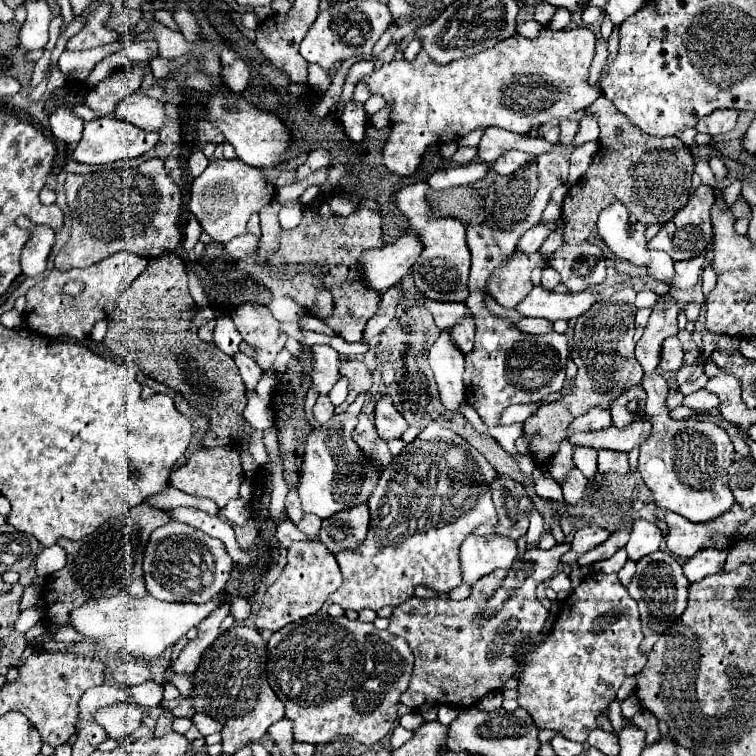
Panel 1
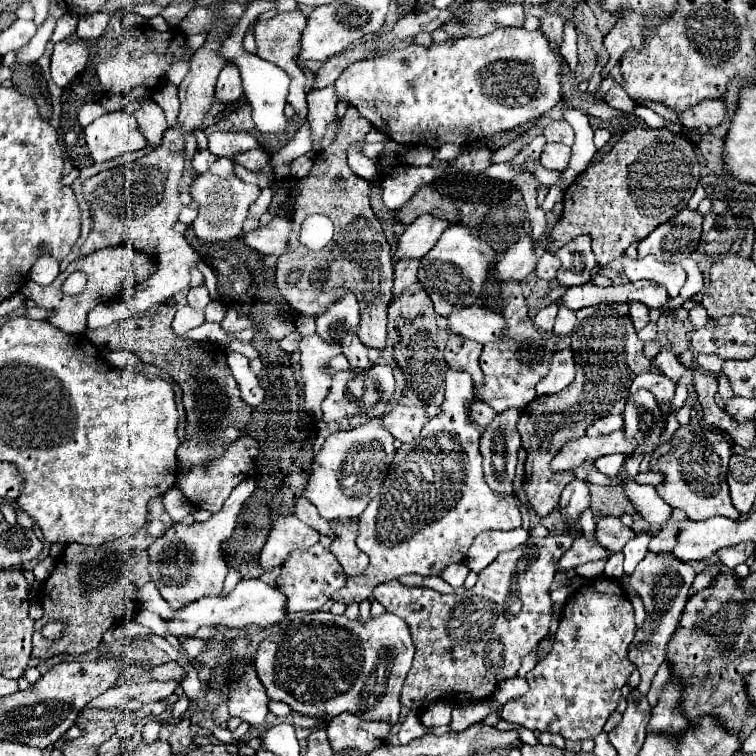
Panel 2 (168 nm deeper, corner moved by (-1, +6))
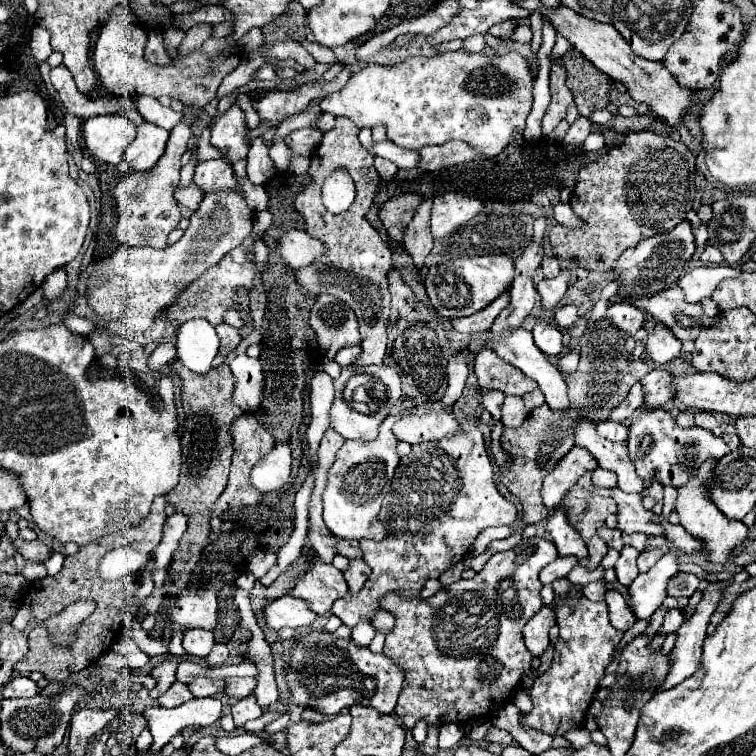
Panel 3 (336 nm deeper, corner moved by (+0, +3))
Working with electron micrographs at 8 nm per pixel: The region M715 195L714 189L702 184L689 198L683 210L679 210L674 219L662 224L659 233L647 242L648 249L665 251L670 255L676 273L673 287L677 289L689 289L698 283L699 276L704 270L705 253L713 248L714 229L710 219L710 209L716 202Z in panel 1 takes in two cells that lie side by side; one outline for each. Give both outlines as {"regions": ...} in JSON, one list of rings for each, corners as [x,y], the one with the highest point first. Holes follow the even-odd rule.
{"regions":[[[[702,184],[689,198],[689,202],[683,207],[683,210],[679,210],[678,214],[674,215],[674,219],[661,225],[659,233],[647,242],[647,248],[665,251],[673,262],[692,259],[713,248],[714,229],[710,219],[710,209],[716,202],[715,195],[714,189],[709,189]]],[[[701,254],[686,261],[674,262],[676,277],[673,287],[684,290],[696,285],[704,270],[705,259],[705,254]]]]}

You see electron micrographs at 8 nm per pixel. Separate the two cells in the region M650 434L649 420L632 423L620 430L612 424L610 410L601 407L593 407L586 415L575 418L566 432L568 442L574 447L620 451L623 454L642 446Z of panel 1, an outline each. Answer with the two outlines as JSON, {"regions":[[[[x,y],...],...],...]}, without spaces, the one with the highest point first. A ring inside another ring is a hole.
{"regions":[[[[593,407],[586,415],[579,416],[571,422],[566,436],[572,433],[608,430],[612,425],[612,415],[610,410],[601,407]]],[[[647,419],[632,423],[620,430],[620,427],[611,425],[608,430],[588,431],[572,433],[568,442],[574,447],[592,448],[592,450],[620,451],[623,454],[631,453],[631,450],[642,446],[650,437],[651,426]]]]}

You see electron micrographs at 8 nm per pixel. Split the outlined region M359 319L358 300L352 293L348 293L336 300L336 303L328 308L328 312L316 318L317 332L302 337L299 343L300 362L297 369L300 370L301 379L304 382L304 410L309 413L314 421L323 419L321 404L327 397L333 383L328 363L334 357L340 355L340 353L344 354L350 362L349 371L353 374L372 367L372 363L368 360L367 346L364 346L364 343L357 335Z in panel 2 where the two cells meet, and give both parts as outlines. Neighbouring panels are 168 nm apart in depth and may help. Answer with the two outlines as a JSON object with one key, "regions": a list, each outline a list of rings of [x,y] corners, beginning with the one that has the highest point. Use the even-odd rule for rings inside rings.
{"regions":[[[[348,293],[315,320],[317,335],[328,342],[341,345],[342,354],[350,362],[349,371],[353,374],[372,367],[368,360],[367,346],[364,346],[357,335],[359,319],[358,300],[352,293]]],[[[315,332],[302,337],[299,343],[301,379],[304,382],[304,410],[314,421],[323,419],[322,401],[331,390],[332,379],[328,363],[342,353],[341,345],[328,342]]]]}

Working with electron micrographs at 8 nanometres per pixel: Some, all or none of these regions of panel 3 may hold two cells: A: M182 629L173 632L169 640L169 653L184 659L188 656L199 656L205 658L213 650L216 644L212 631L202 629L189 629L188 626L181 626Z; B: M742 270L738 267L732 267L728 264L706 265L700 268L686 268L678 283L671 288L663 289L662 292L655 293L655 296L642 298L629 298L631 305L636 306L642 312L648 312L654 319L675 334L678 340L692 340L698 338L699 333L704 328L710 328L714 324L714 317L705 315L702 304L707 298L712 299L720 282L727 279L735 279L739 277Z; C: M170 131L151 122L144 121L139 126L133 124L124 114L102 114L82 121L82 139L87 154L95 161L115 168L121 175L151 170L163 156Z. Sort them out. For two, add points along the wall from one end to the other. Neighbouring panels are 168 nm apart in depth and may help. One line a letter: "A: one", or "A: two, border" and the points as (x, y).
A: two, border (188, 629), (182, 634), (181, 644), (189, 655)
B: two, border (677, 284), (689, 301), (699, 302)
C: two, border (137, 126), (134, 138), (120, 162), (114, 167)

